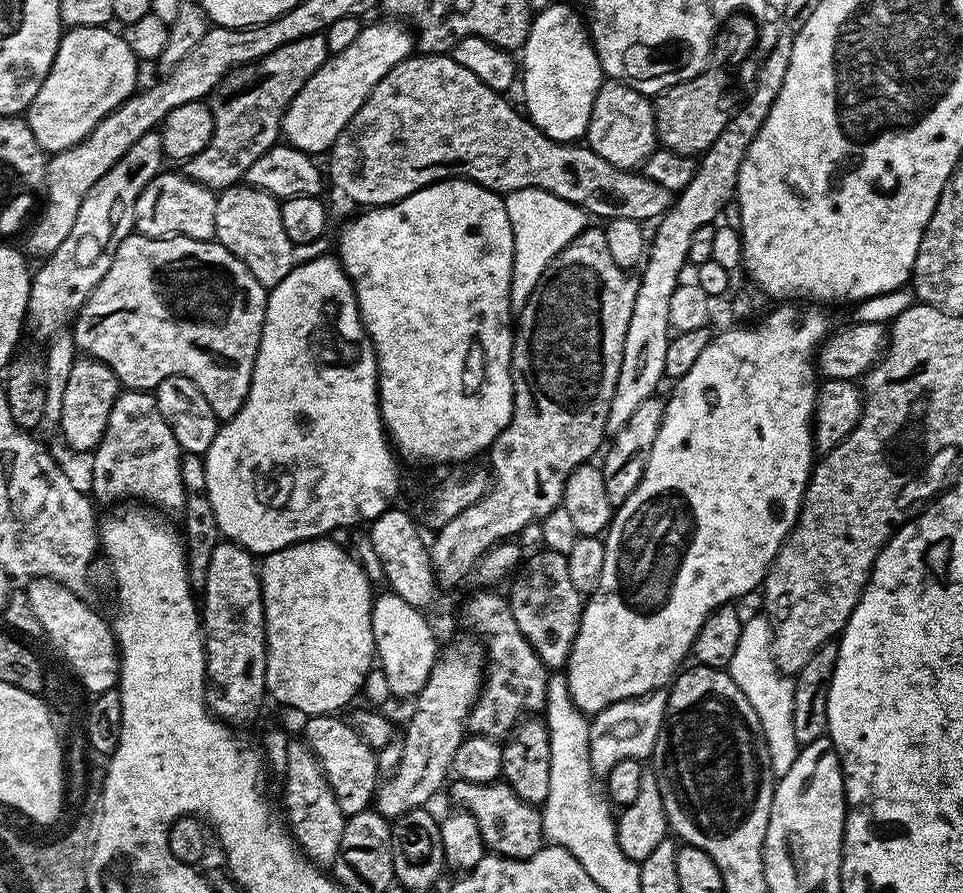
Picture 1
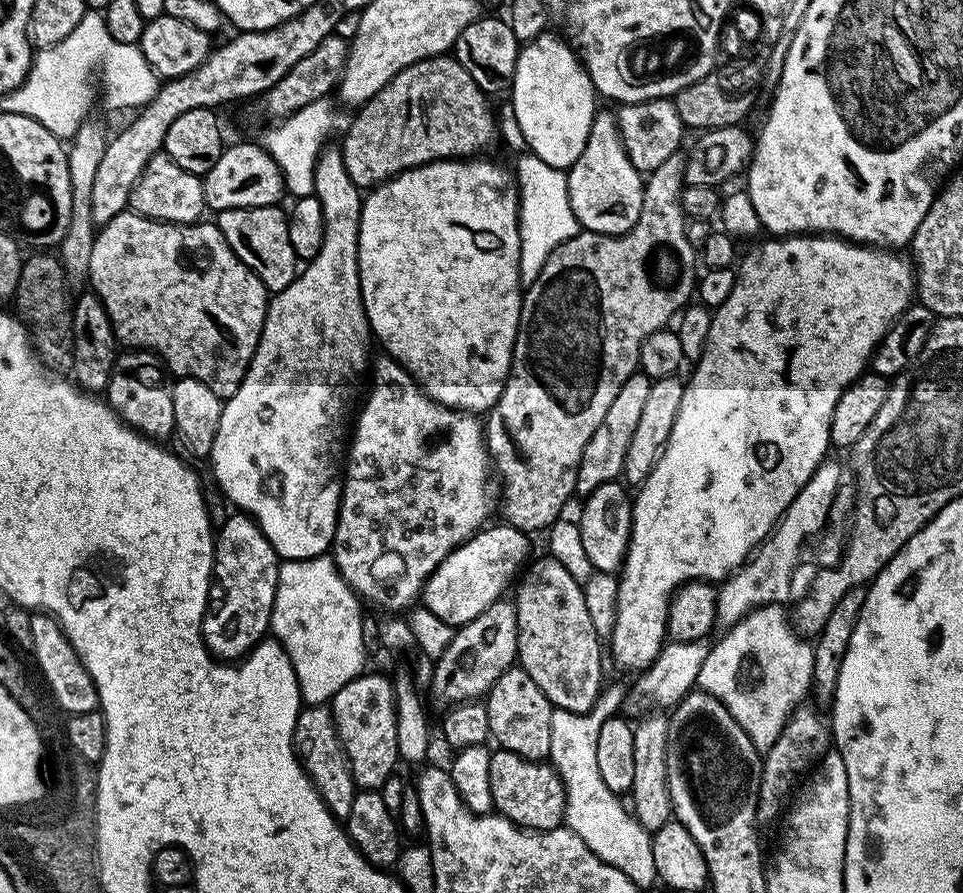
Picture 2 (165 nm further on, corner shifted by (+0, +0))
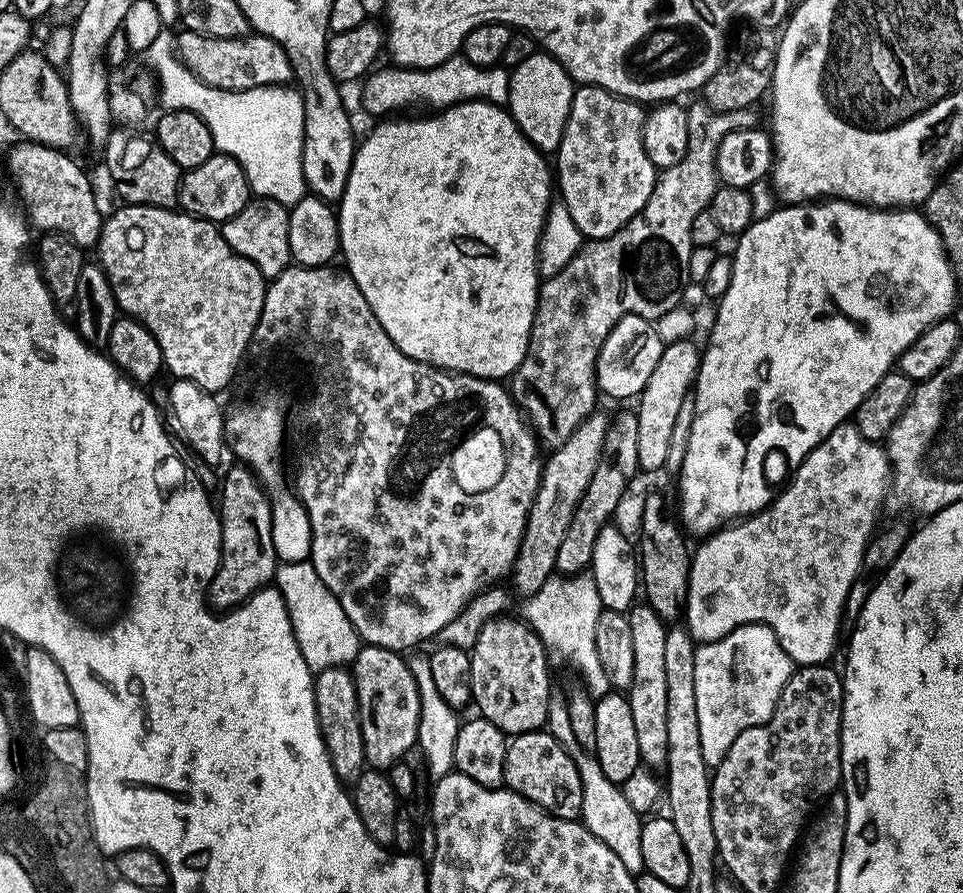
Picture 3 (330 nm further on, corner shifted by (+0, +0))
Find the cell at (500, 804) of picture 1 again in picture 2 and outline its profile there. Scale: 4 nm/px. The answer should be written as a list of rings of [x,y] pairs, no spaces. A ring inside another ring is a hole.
[[[493,751],[490,758],[490,794],[493,809],[513,820],[521,829],[545,832],[565,823],[564,783],[551,763],[527,760],[513,752]]]

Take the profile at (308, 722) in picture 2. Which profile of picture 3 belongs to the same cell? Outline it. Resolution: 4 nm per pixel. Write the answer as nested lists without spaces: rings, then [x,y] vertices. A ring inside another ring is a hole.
[[[347,667],[327,668],[314,676],[314,702],[320,733],[328,747],[328,757],[334,766],[334,774],[341,784],[355,785],[356,779],[366,770],[364,747],[362,746],[362,726],[358,710],[356,680]]]

